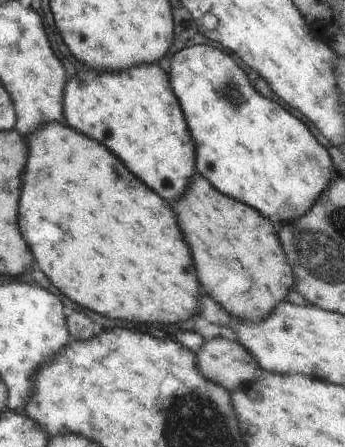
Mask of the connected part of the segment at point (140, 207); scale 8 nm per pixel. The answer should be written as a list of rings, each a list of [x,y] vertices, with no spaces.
[[[48,123],[26,140],[30,140],[30,156],[22,178],[18,224],[36,264],[50,282],[72,302],[108,318],[134,320],[149,326],[170,326],[188,318],[197,319],[200,284],[192,268],[192,252],[182,238],[170,206],[144,186],[103,144],[72,127]]]

